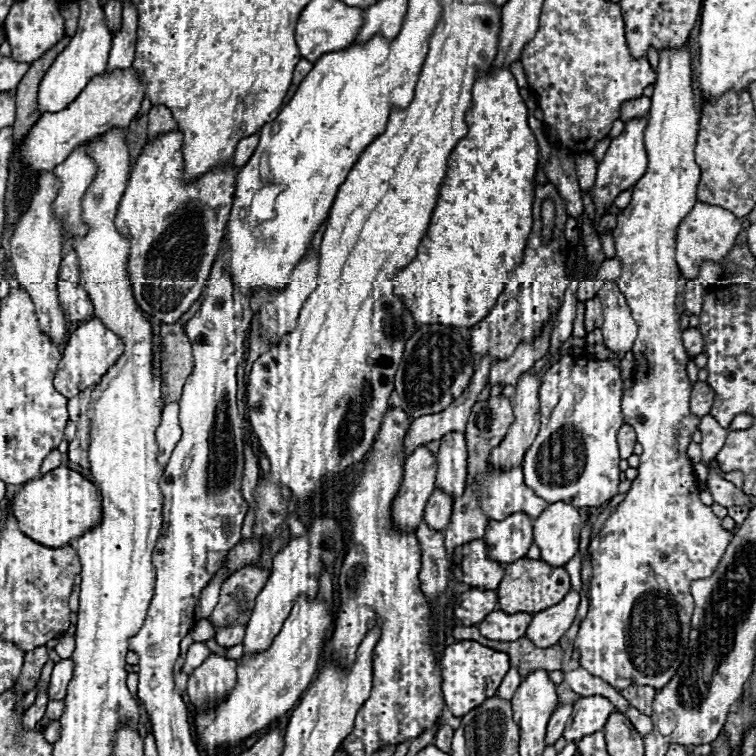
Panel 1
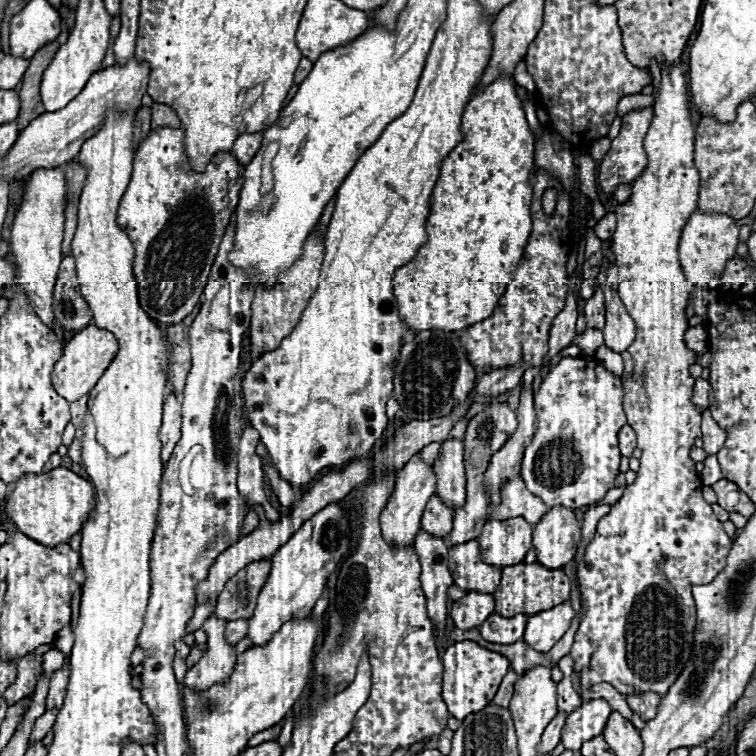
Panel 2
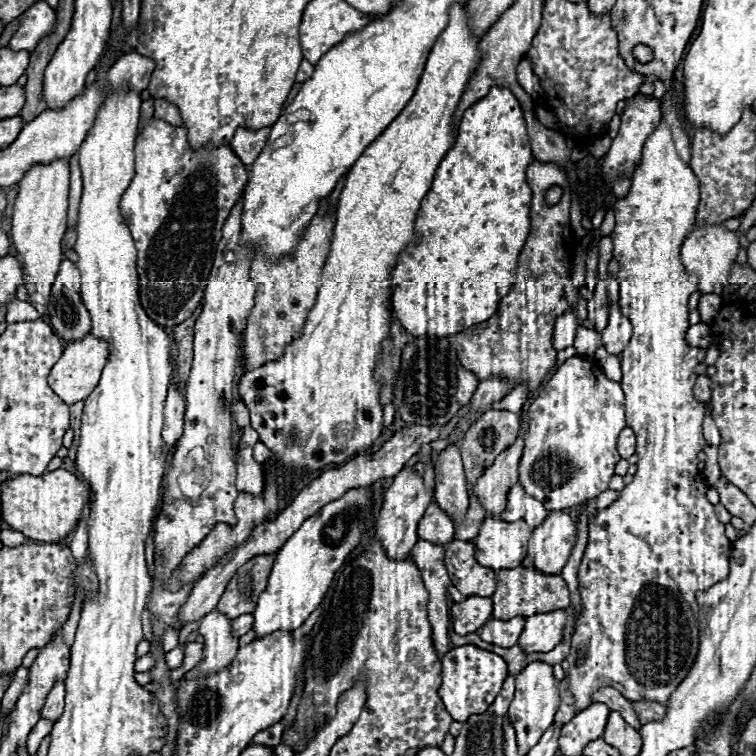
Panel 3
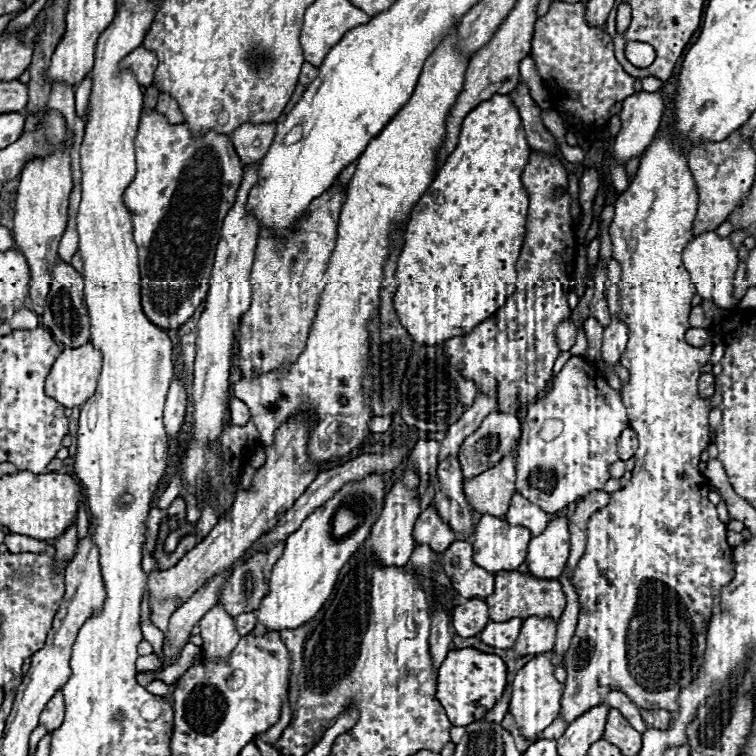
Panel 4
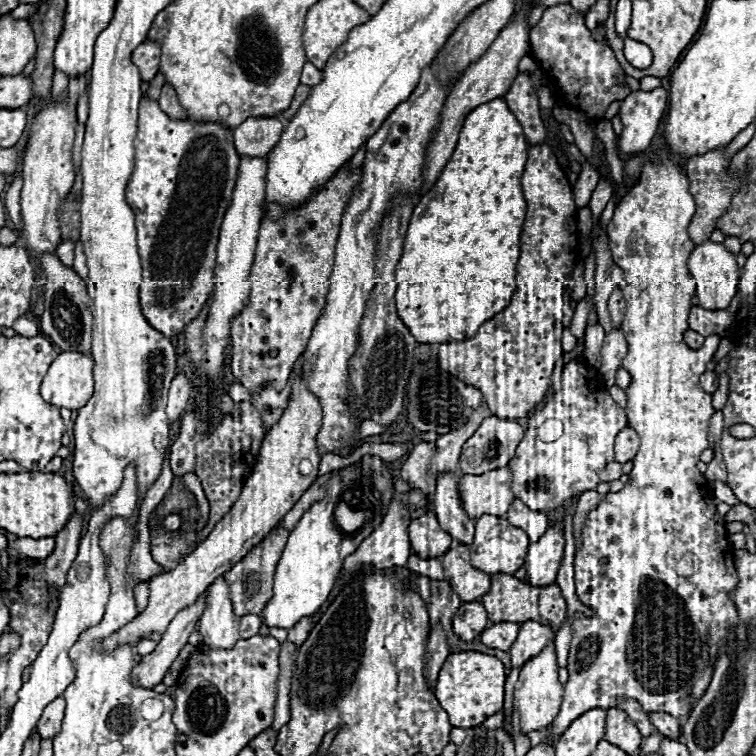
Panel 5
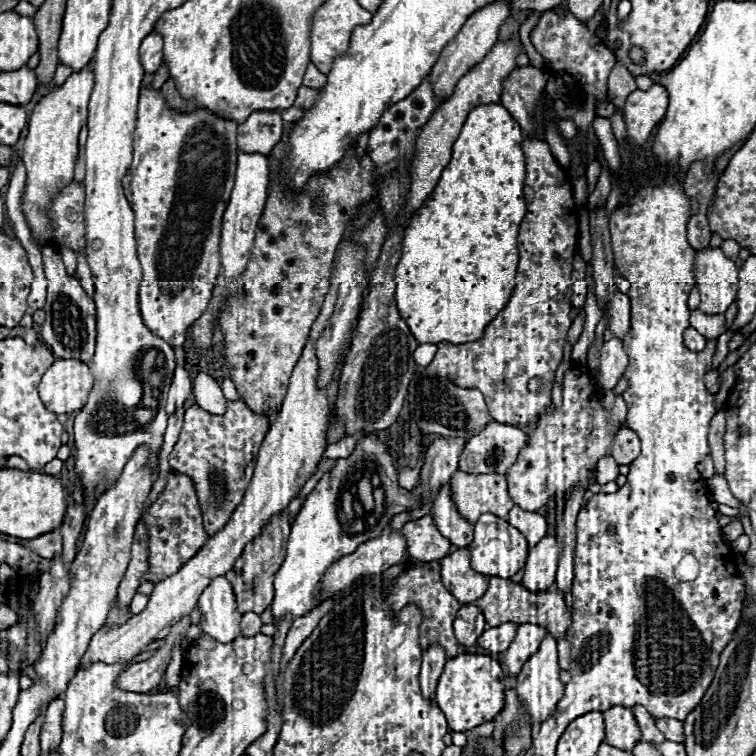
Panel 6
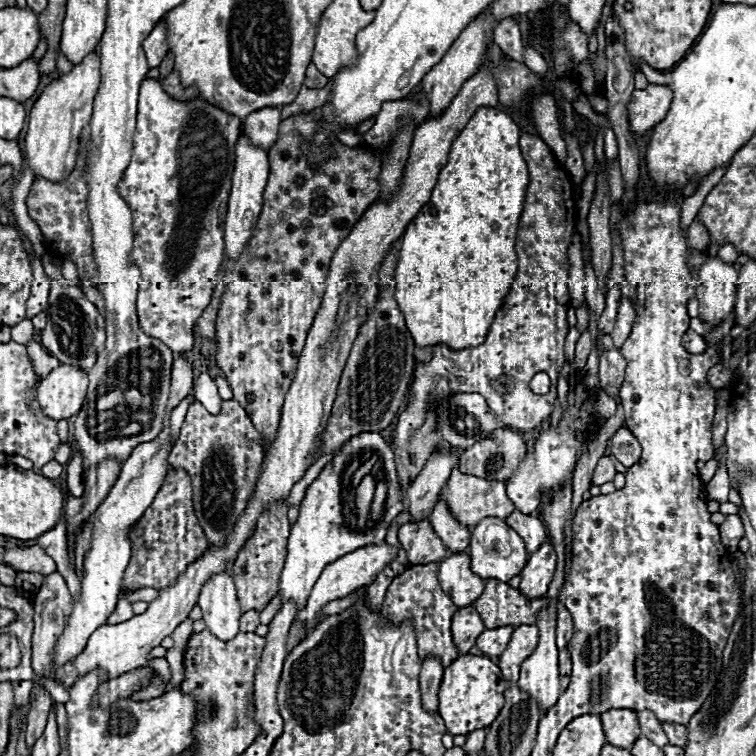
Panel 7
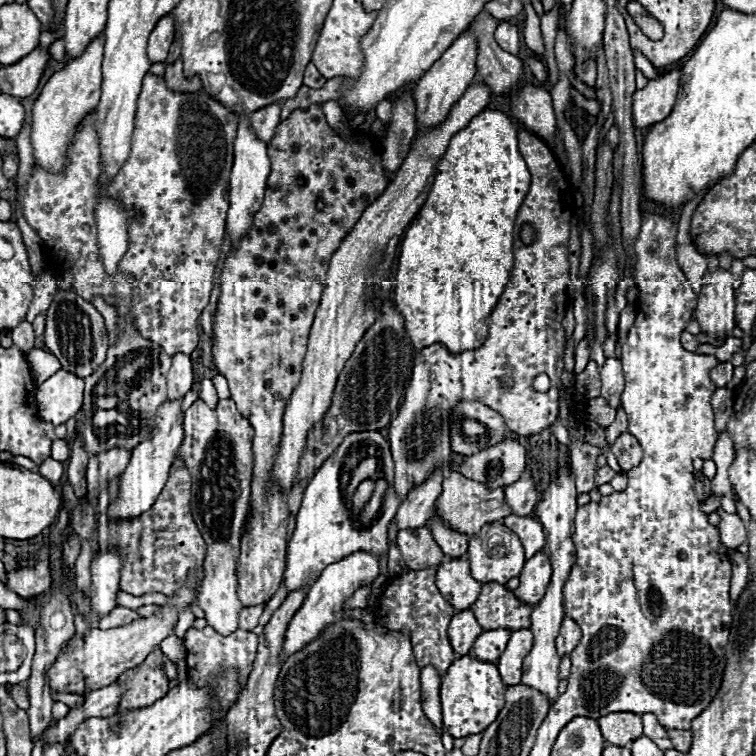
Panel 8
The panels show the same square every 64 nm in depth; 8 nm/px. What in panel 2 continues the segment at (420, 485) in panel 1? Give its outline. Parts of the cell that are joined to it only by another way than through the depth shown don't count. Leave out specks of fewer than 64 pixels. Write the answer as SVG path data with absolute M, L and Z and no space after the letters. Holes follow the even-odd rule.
M418 454L412 456L410 462L402 470L398 470L396 486L394 486L392 496L390 496L386 508L382 510L382 516L380 516L382 536L386 538L388 544L406 546L406 544L414 542L416 532L420 530L420 520L422 520L424 506L434 492L436 492L436 474L434 474L432 466L428 466Z

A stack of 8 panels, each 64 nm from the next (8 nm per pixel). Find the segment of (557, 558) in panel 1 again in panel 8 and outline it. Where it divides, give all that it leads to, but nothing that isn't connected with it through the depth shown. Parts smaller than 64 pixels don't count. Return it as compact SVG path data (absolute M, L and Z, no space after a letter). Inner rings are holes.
M540 550L530 560L526 560L524 570L520 572L520 586L514 594L526 604L538 604L550 584L552 578L552 562L546 550Z

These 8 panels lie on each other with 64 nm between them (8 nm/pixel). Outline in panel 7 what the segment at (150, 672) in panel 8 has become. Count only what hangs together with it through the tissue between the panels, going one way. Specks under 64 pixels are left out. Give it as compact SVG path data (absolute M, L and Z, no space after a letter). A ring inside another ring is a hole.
M156 676L146 688L142 688L140 692L134 692L132 698L134 698L134 700L150 700L150 698L162 696L164 692L166 692L166 684L160 680L160 676Z

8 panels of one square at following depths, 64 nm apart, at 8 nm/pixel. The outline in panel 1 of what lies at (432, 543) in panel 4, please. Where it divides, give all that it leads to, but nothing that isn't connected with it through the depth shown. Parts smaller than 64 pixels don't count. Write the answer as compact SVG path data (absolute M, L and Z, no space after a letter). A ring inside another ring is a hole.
M436 488L426 502L424 520L428 522L430 528L444 530L450 522L450 514L452 514L452 498L446 492L442 492L440 488Z

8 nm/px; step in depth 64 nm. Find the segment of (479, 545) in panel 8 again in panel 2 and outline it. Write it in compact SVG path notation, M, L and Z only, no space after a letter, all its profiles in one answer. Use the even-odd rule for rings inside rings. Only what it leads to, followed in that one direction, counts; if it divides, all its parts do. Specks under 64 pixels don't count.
M522 516L508 520L488 520L478 536L482 560L494 566L520 564L532 548L532 524Z

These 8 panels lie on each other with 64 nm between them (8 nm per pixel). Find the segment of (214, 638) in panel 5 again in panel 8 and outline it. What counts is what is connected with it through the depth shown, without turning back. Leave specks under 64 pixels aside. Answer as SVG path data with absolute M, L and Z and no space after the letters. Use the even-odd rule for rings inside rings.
M196 400L184 416L184 440L190 440L190 462L184 462L192 476L192 516L206 540L208 554L204 560L206 576L200 586L198 606L204 610L208 624L222 636L230 636L238 630L238 614L242 604L238 600L238 578L236 564L240 554L240 530L246 520L246 512L250 508L250 486L252 486L252 468L254 468L254 450L252 450L254 430L250 422L238 412L232 400L220 400L216 410L208 408L202 400Z

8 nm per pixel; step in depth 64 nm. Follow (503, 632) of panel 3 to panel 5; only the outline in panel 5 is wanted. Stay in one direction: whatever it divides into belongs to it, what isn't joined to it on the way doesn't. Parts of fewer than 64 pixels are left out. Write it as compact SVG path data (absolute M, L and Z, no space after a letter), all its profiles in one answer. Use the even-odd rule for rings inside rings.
M500 622L500 624L492 624L488 626L482 634L480 640L484 646L488 648L496 648L496 650L508 650L518 636L520 624L518 622Z

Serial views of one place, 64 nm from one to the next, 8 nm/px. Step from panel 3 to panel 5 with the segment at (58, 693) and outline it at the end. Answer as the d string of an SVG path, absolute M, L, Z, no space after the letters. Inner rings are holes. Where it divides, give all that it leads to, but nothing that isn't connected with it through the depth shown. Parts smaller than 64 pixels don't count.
M62 696L54 698L42 712L40 720L38 720L38 732L42 738L54 738L60 732L62 726L62 718L64 718L64 710L66 710L66 702Z

